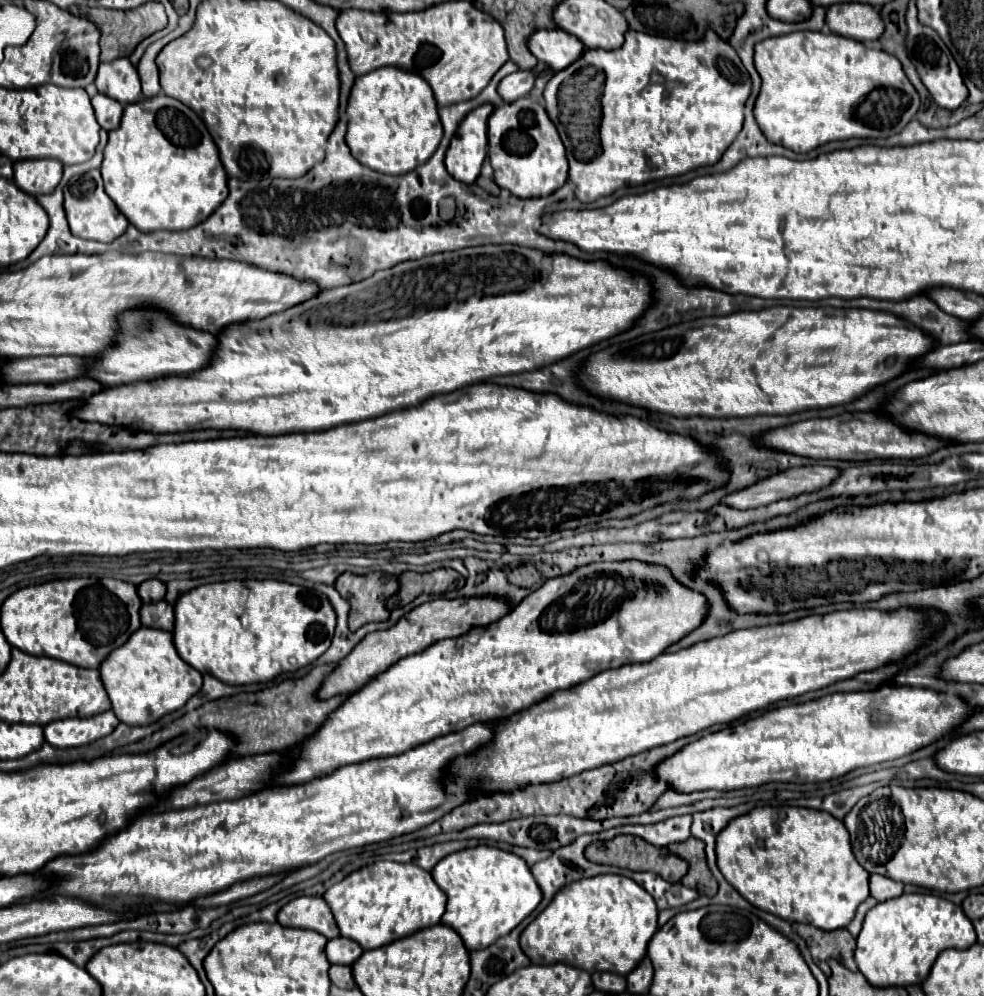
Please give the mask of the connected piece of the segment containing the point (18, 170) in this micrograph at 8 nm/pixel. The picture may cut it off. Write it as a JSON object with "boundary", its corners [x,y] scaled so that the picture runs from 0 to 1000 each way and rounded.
{"boundary":[[[27,160],[15,164],[15,186],[29,196],[52,194],[64,176],[64,166],[58,160]]]}

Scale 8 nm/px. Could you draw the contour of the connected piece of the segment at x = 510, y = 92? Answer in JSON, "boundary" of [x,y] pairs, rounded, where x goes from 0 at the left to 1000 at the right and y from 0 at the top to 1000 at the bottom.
{"boundary":[[[523,71],[519,75],[515,75],[509,85],[507,85],[507,93],[513,101],[525,101],[529,97],[536,97],[538,91],[544,85],[544,73],[542,71]]]}

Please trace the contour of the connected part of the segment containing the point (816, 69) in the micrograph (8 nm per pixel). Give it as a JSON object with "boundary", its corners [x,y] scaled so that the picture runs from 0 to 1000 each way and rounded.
{"boundary":[[[810,31],[777,39],[767,45],[767,67],[775,79],[773,93],[765,109],[769,123],[773,123],[782,142],[794,144],[810,154],[826,152],[842,142],[912,136],[930,119],[930,113],[936,107],[934,93],[924,83],[916,61],[910,55],[845,31]]]}

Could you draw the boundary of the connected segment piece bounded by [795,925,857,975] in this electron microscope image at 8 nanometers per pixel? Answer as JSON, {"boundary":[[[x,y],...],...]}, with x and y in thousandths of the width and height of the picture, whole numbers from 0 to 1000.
{"boundary":[[[808,929],[808,935],[820,945],[822,955],[826,959],[826,965],[842,979],[840,973],[840,963],[847,961],[855,965],[865,975],[871,975],[871,969],[867,965],[867,953],[869,945],[865,945],[865,939],[861,933],[853,935],[834,935],[824,929]]]}

